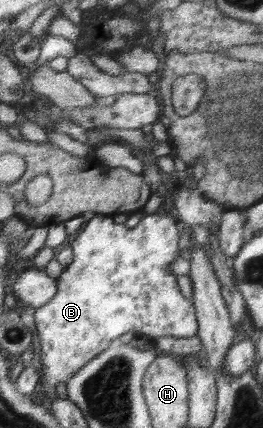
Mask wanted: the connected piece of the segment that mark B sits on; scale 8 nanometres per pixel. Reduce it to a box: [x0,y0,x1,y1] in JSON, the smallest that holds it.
[34,213,200,395]

